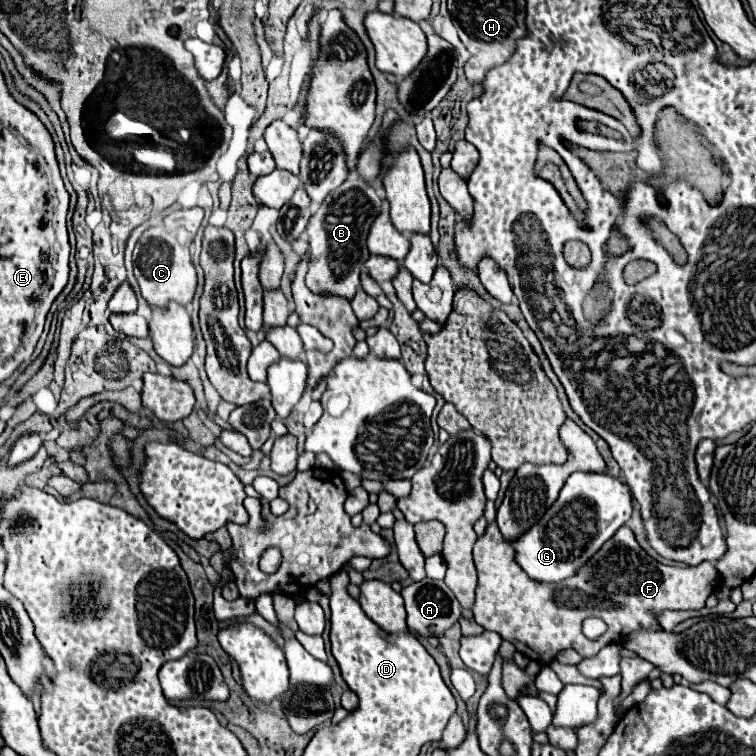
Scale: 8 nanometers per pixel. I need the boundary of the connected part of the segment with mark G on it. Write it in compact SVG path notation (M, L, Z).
M575 472L565 482L557 502L521 540L517 540L517 562L535 582L555 584L579 572L581 566L631 518L631 490L609 474Z

